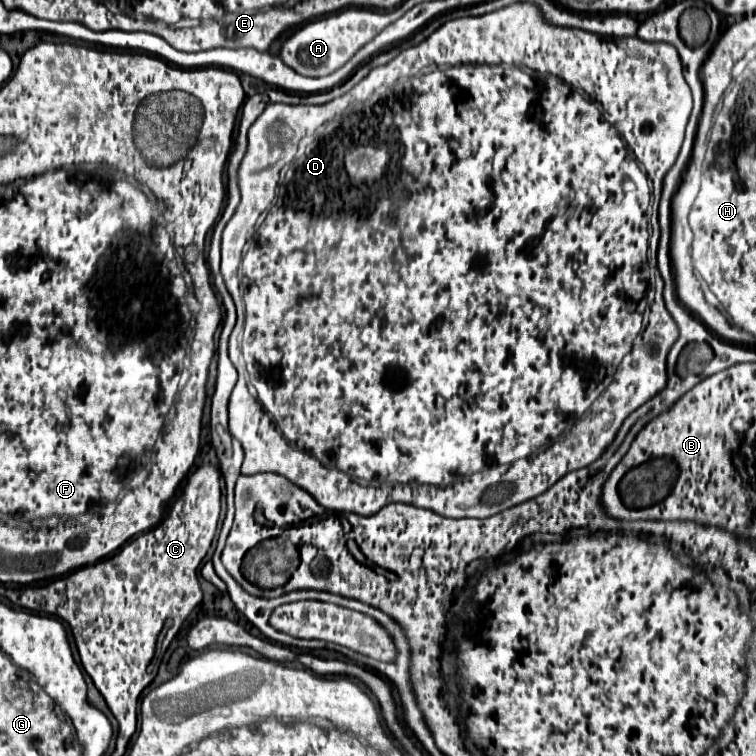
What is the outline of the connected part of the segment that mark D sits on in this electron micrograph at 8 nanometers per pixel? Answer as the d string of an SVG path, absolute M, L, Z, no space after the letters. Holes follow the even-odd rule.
M514 3L514 5L508 5L508 7L498 9L494 13L486 13L482 17L452 19L452 21L444 23L440 29L436 29L420 45L402 51L388 65L372 69L370 75L362 83L358 83L350 93L346 93L346 95L342 95L342 97L322 105L268 103L264 113L250 127L248 153L246 153L242 165L240 165L240 171L238 171L238 183L240 183L242 201L240 201L234 217L230 219L230 223L226 225L226 229L222 233L222 275L224 275L226 287L228 287L230 295L232 295L237 313L236 324L230 335L228 346L229 357L238 372L238 380L232 395L230 395L228 429L230 429L232 437L236 437L242 443L242 447L244 447L242 475L254 475L254 473L264 473L264 471L272 471L272 473L284 475L286 479L290 479L298 487L306 489L322 507L334 509L334 511L350 511L350 513L358 513L358 515L374 515L384 505L402 501L402 503L410 503L410 505L416 505L416 507L430 509L430 511L434 511L434 513L438 513L442 517L454 517L454 519L476 517L476 519L486 519L486 517L492 517L492 515L504 511L504 509L510 509L514 505L520 505L524 501L530 501L530 499L542 495L546 489L550 489L566 473L582 469L582 467L588 467L590 463L594 463L608 449L608 445L614 441L614 437L616 437L620 425L624 423L624 419L632 411L636 411L640 405L644 405L648 399L652 399L654 393L660 393L666 387L666 379L668 379L666 377L666 357L670 353L670 347L678 339L678 327L676 327L674 319L670 317L670 313L666 311L664 299L662 299L660 293L658 293L658 297L652 303L650 321L648 321L648 327L642 333L642 345L634 345L632 347L632 341L642 331L642 313L646 309L646 291L648 291L648 279L650 279L648 268L651 270L654 268L649 264L648 260L649 237L652 233L650 225L650 218L653 213L652 183L654 183L654 189L658 189L662 185L662 181L664 181L664 175L674 165L674 159L678 157L678 151L682 147L684 129L686 129L686 123L688 123L688 117L690 117L690 111L692 111L692 95L690 95L690 87L688 87L688 83L684 81L684 75L682 75L682 65L680 65L680 59L678 59L678 51L674 51L674 47L670 47L666 43L648 43L648 41L642 41L638 37L600 37L600 35L582 31L582 29L568 29L568 27L560 29L560 27L554 27L554 25L546 23L536 9L538 7L532 7L532 3ZM432 65L434 67L446 67L446 71L434 69L432 73L422 75L422 71L426 67L432 67ZM402 75L414 75L414 79L402 79L402 83L396 83ZM578 89L582 89L586 95L590 95L594 101L598 101L602 105L604 117L600 113L600 107L594 101L586 99ZM610 125L614 125L618 129L618 133L624 137L624 141L628 143L628 147L634 151L634 154L632 154L632 151L628 151L629 149L624 145L622 137L616 135L616 129L610 127ZM635 159L638 159L644 165L646 174L640 169ZM352 161L358 163L358 169L362 169L360 171L362 175L354 175L354 171L350 171L350 163ZM281 172L285 174L287 172L288 175L284 179L284 185L280 185L280 195L278 195L276 185L278 185L278 173L281 174Z

